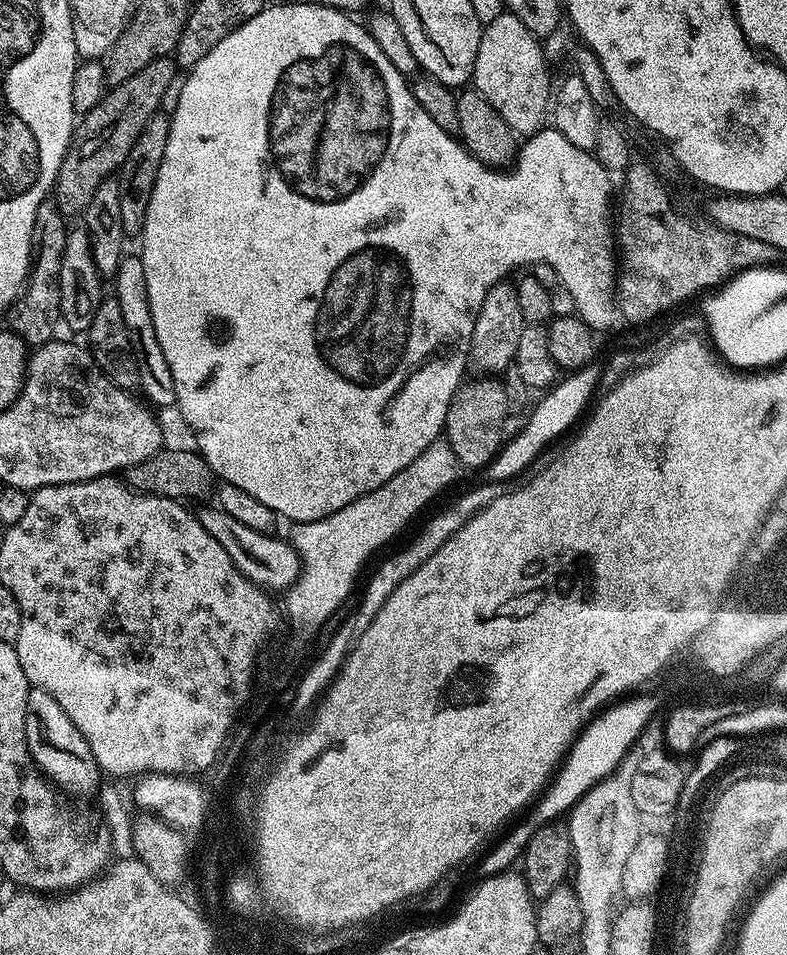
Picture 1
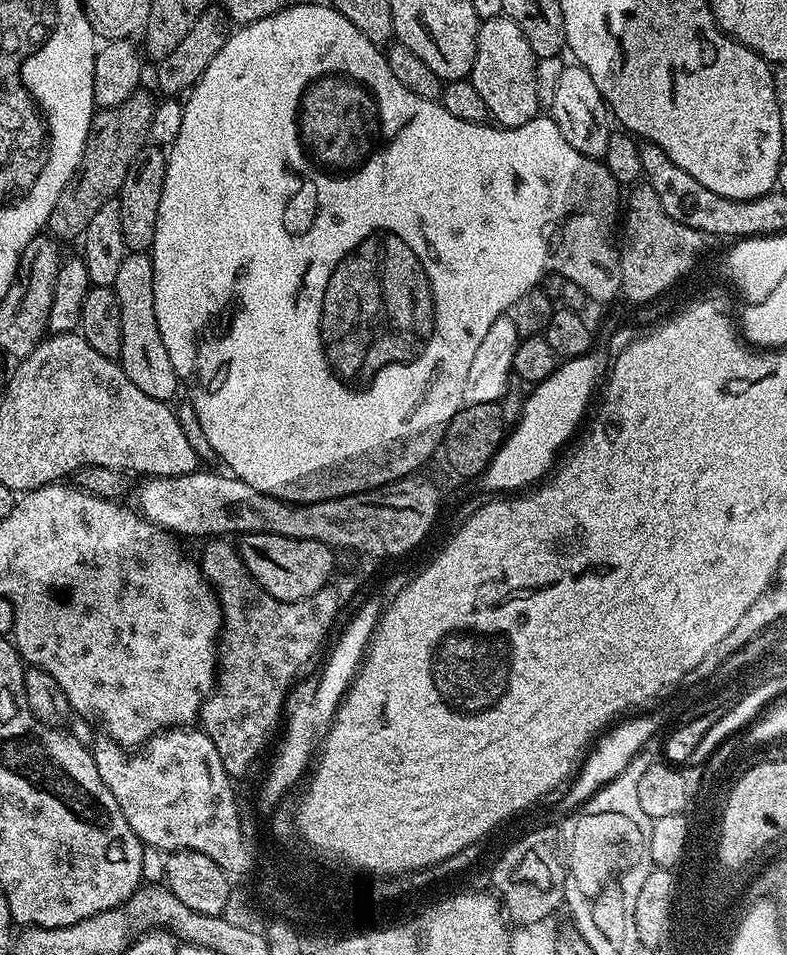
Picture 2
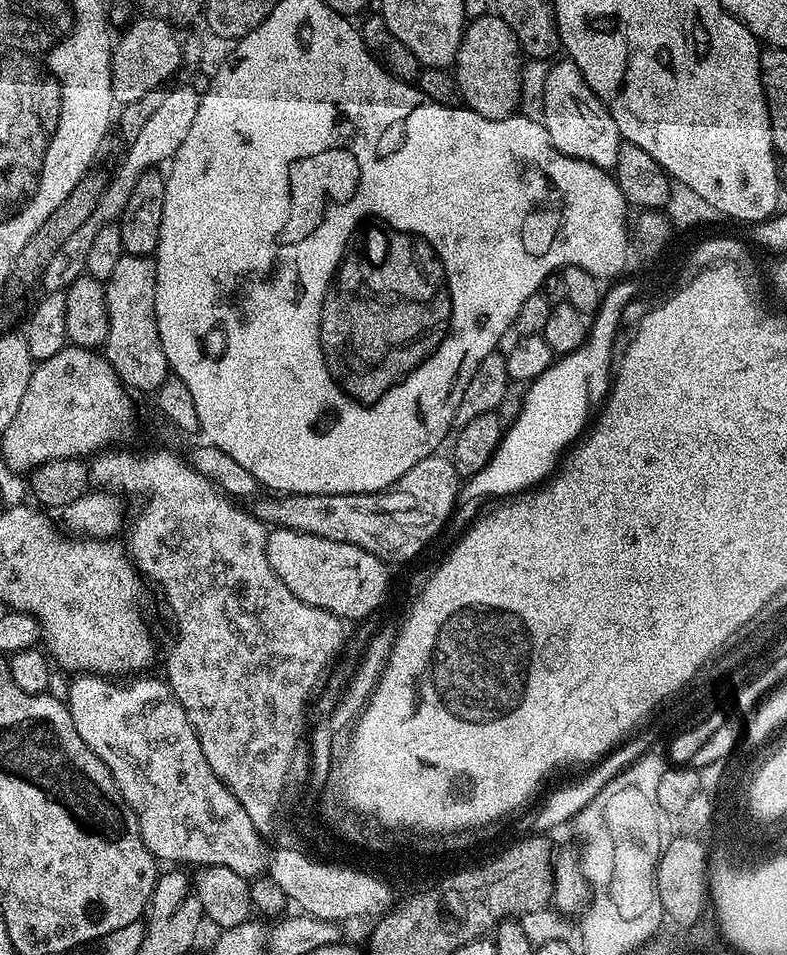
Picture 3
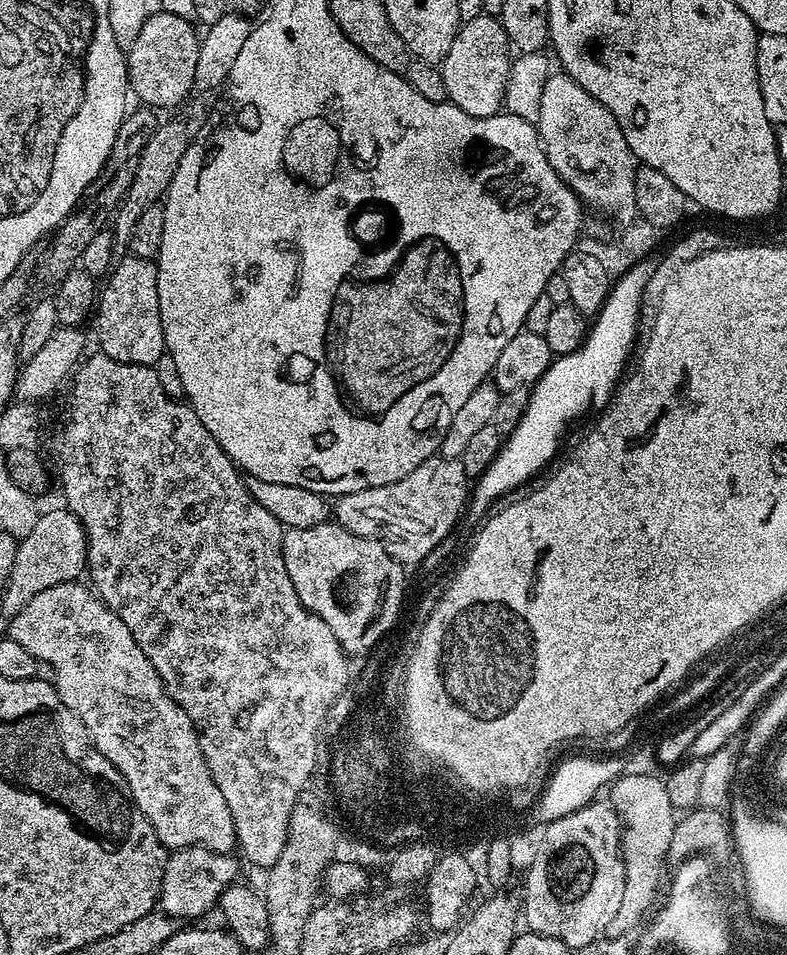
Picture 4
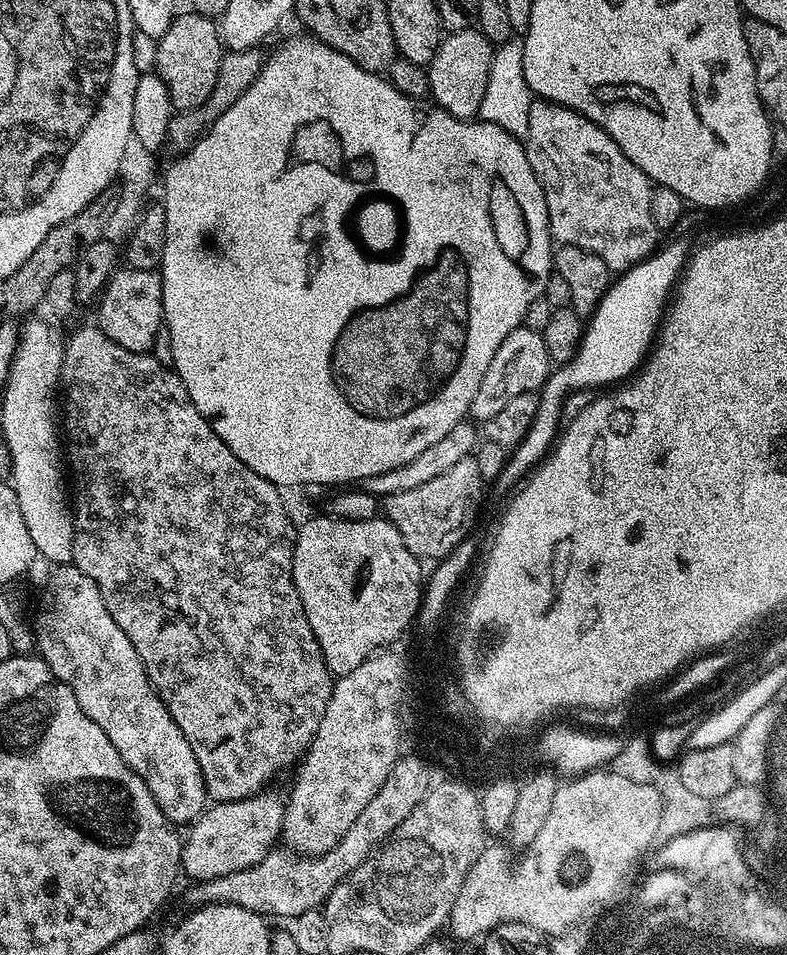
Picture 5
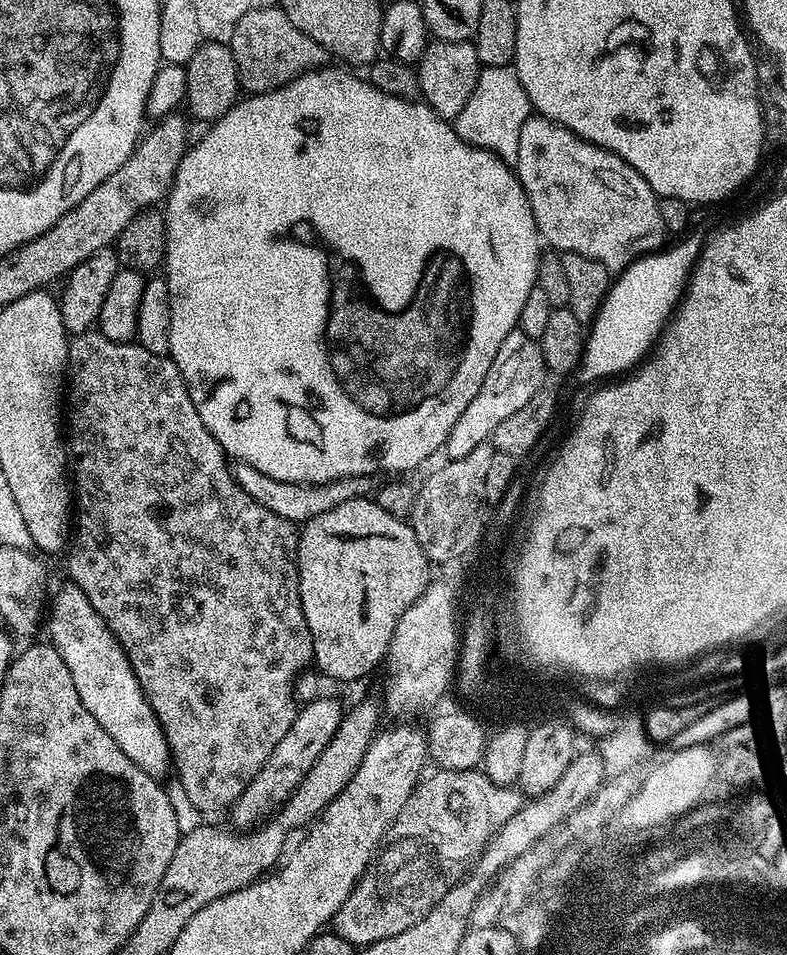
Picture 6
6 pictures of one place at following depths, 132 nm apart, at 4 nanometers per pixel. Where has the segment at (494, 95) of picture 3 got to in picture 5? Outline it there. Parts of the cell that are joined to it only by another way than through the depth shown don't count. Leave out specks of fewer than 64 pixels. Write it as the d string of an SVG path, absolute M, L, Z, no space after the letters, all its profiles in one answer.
M473 26L464 28L460 32L447 33L441 39L434 58L426 65L428 69L428 91L436 107L450 113L451 116L459 120L471 120L479 117L482 97L486 94L486 78L490 78L490 62L492 61L493 51L492 41L487 40L480 33L479 27Z

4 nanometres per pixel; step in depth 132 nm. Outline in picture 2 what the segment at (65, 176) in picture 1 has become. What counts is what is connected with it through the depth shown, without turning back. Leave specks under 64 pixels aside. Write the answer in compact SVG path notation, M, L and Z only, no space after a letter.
M137 90L120 105L101 108L93 115L80 165L76 167L76 173L70 178L70 182L66 182L62 194L58 194L54 210L50 210L46 228L57 241L65 242L64 240L72 240L75 236L76 239L83 237L94 213L101 206L106 206L106 202L117 199L134 158L138 158L151 137L151 119L154 118L158 104L156 100L152 101L153 93L149 92Z

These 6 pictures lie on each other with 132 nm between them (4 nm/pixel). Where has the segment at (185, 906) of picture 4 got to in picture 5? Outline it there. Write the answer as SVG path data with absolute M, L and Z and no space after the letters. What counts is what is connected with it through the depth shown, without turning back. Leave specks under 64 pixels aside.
M272 791L256 792L241 800L221 800L205 807L197 820L192 821L187 829L188 836L186 832L183 837L180 850L180 867L183 875L189 876L189 881L199 882L210 878L222 878L222 874L234 874L234 870L246 870L250 866L262 862L262 858L266 858L266 854L277 847L284 831L286 800L281 793L279 796L278 793Z

